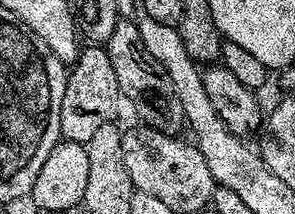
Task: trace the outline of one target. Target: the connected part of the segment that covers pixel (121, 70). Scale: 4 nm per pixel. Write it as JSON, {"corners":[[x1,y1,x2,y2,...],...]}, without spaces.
{"corners":[[119,19,116,30,112,30,112,38,108,38,104,45,108,58,112,62,112,70,116,70,118,91,134,103,138,116,143,125,155,128,158,132,165,132,167,136,178,136,180,130,174,125,175,114,179,111,178,98,174,94,172,78,148,54,148,46,144,46,144,38,140,38,140,30,133,19]]}

